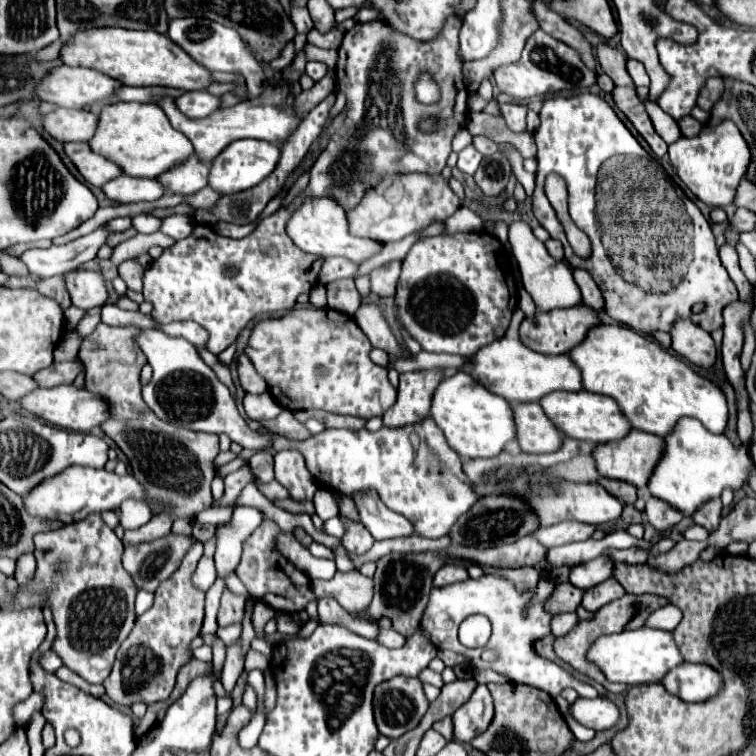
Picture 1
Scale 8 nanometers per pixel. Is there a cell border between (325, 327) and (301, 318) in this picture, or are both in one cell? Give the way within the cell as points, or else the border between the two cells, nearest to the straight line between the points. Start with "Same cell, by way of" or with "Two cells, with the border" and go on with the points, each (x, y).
Same cell, by way of (312, 322)

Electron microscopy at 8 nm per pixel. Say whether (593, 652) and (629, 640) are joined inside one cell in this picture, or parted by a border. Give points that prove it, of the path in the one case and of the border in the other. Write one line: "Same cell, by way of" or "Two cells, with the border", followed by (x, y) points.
Same cell, by way of (611, 651)

